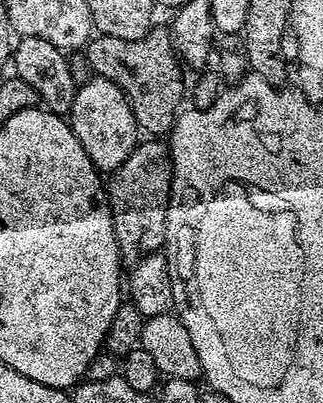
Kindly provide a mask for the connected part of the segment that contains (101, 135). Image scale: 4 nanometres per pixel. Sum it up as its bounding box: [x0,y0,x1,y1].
[68,75,140,171]

